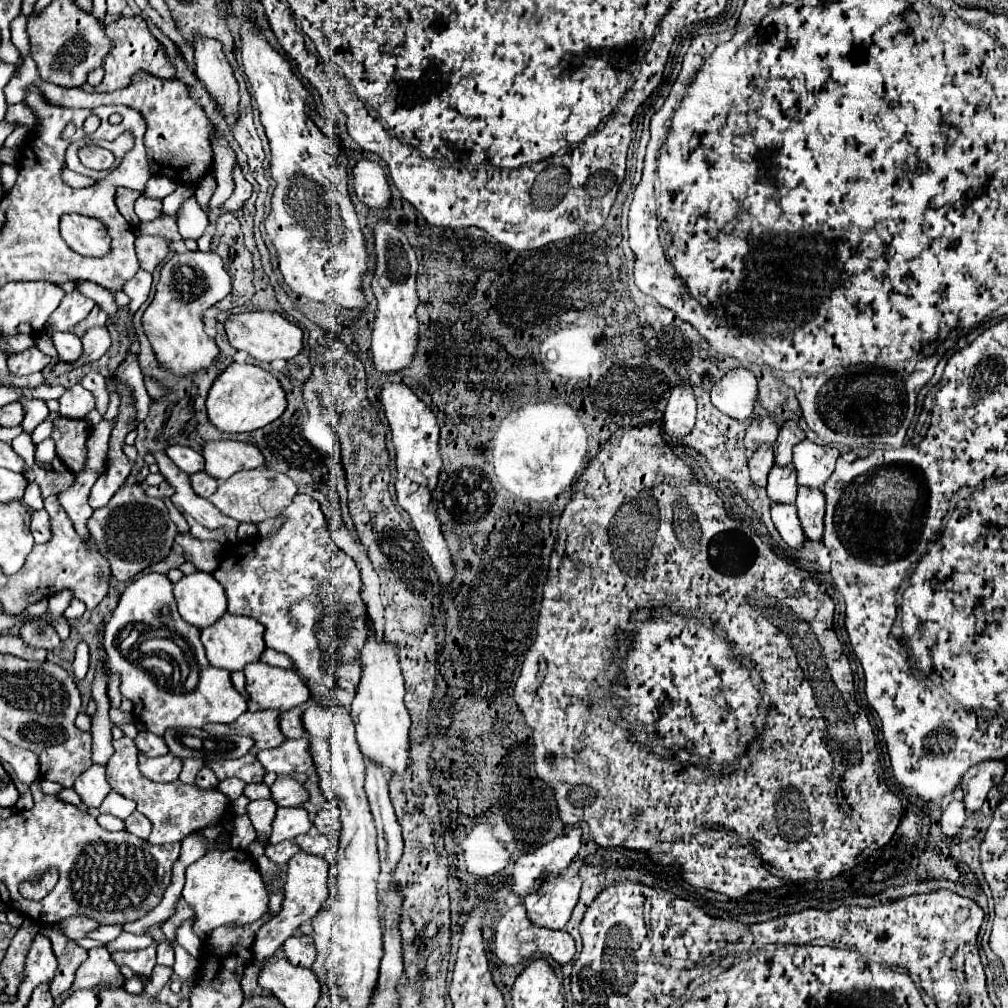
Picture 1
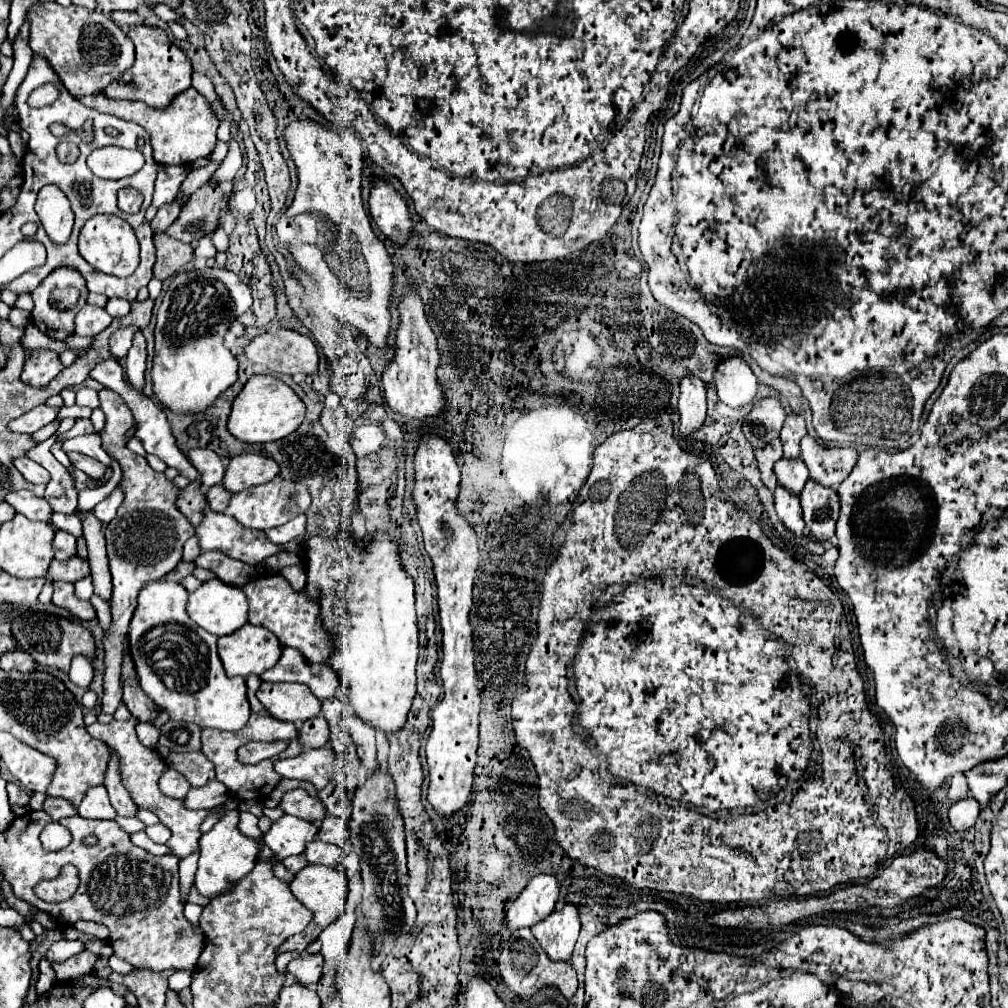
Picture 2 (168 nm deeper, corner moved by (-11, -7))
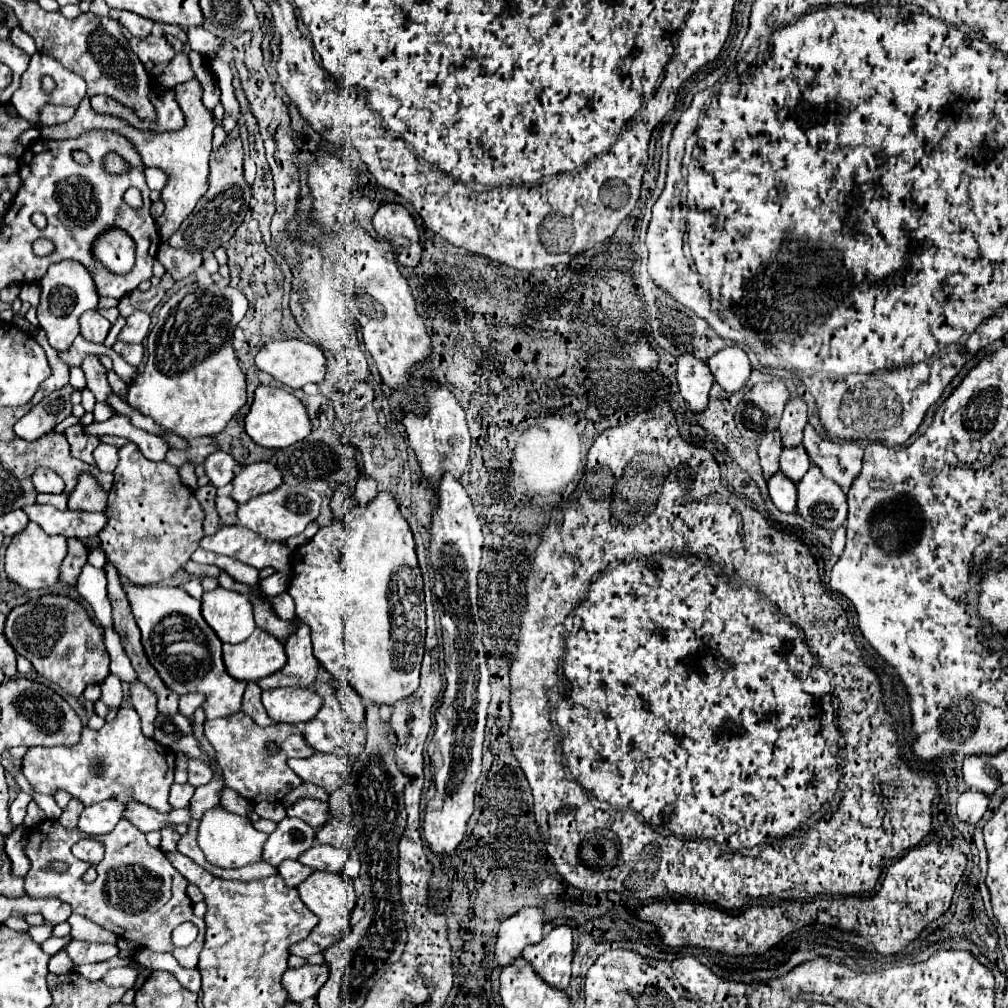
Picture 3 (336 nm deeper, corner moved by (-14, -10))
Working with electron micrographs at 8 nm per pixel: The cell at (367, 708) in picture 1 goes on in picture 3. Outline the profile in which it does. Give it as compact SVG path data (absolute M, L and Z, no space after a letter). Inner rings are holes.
M376 493L372 501L368 501L364 507L354 505L350 507L340 521L332 521L326 527L320 527L318 533L302 547L294 551L292 557L292 579L288 585L288 593L294 599L296 605L296 617L304 621L310 627L310 639L314 647L314 655L320 661L320 665L338 681L344 683L344 679L358 691L360 697L370 699L372 703L396 703L398 699L410 697L418 689L420 681L420 663L422 663L422 653L424 653L424 633L426 633L426 615L424 615L424 591L422 591L422 573L418 567L418 557L416 557L416 543L410 531L408 521L402 517L400 507L390 493ZM360 533L360 535L358 535ZM406 579L412 579L412 585L406 583Z

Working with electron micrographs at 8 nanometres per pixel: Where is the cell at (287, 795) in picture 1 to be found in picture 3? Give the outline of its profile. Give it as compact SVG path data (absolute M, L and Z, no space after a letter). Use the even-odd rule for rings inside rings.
M298 799L294 805L288 807L288 817L298 817L314 829L322 827L328 821L328 815L330 815L328 803L316 799Z

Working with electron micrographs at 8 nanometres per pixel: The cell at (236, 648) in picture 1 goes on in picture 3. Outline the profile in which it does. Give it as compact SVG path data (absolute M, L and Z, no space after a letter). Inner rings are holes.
M254 629L254 633L238 645L222 645L222 657L226 671L234 679L256 681L268 675L274 675L286 663L284 645L268 635L264 629Z

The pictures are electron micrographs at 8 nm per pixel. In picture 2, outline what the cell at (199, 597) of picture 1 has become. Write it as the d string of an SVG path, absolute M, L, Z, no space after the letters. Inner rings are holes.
M213 578L213 580L203 582L195 592L189 594L187 612L189 612L189 618L197 626L205 628L207 632L211 632L215 636L227 636L247 622L247 598L241 592L241 588L229 586L229 584L221 582L219 578Z

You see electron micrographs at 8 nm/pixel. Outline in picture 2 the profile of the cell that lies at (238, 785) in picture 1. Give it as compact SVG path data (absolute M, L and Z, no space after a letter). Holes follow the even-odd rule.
M229 810L199 840L201 856L199 856L199 868L195 872L195 888L201 896L205 896L209 900L215 896L221 896L229 888L233 888L231 884L237 884L239 880L243 880L245 874L249 874L257 862L259 846L257 846L257 842L253 842L251 838L243 836L237 830L237 822L239 822L239 810Z

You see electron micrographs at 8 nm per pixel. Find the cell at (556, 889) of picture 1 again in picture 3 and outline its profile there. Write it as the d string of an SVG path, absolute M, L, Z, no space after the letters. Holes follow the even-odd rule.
M566 925L554 927L538 945L530 945L522 951L522 957L540 979L556 989L566 989L570 983L572 955L572 929Z

